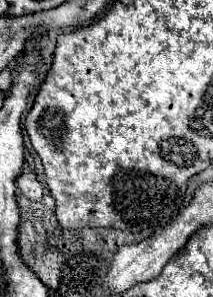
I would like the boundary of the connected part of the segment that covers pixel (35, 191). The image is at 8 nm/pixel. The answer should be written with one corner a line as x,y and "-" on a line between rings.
22,173
22,175
18,175
16,183
18,183
22,195
26,195
26,197
32,199
32,201
42,201
44,187
42,187
42,183
36,179
36,173

